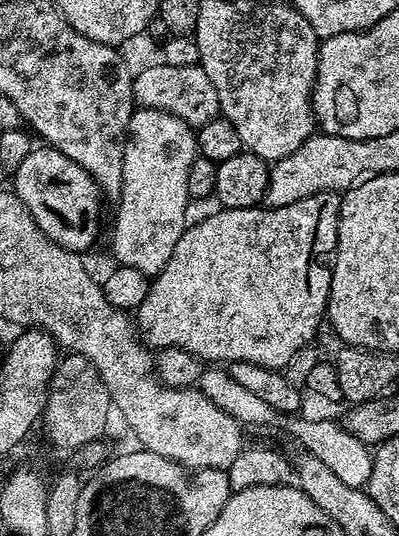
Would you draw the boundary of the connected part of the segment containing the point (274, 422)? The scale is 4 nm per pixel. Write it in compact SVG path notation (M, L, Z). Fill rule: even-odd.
M204 367L197 385L199 391L205 394L205 398L209 398L213 406L217 406L217 410L225 410L225 414L229 414L229 418L233 418L241 426L268 424L271 428L284 428L303 447L301 449L304 453L316 456L318 461L329 466L345 486L366 489L371 473L372 449L362 444L342 423L337 424L333 420L306 420L303 414L288 414L273 410L273 406L269 406L245 386L237 383L231 377L230 371L223 369L222 372L219 368L222 367Z

